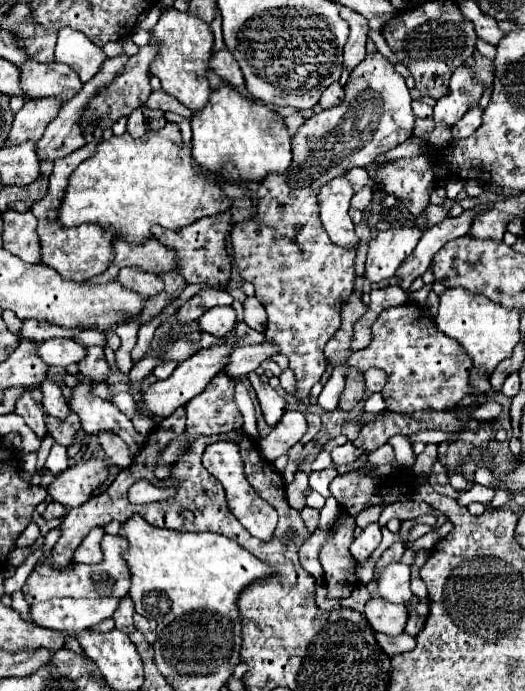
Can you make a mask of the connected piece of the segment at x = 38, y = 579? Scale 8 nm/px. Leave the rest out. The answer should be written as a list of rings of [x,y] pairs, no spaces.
[[[105,535],[101,541],[103,549],[103,561],[99,565],[81,565],[81,563],[71,563],[67,569],[55,569],[51,565],[51,555],[41,559],[33,573],[29,575],[27,583],[23,585],[23,595],[31,603],[47,601],[53,597],[73,597],[73,599],[91,599],[91,595],[103,597],[103,595],[115,595],[115,597],[125,597],[129,593],[129,567],[123,561],[123,551],[127,551],[127,541],[119,535]]]

